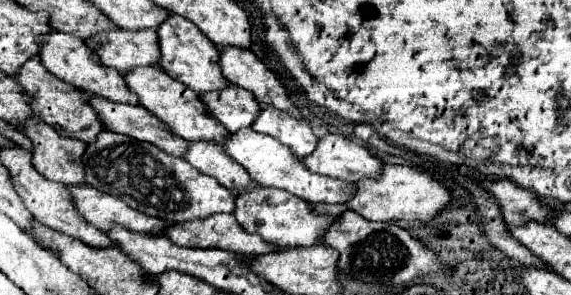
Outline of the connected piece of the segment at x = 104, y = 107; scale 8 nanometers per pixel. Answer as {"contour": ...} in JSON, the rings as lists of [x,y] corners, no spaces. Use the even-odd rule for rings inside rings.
{"contour":[[[90,97],[90,103],[98,111],[100,121],[104,123],[106,129],[134,137],[136,141],[152,143],[158,149],[162,149],[174,157],[184,157],[184,153],[188,149],[188,141],[174,135],[168,129],[168,125],[162,123],[146,107],[112,103],[102,97]]]}

